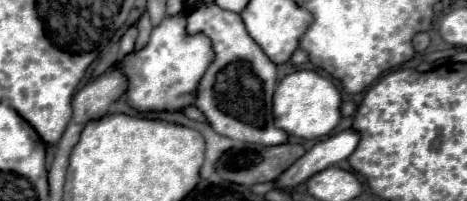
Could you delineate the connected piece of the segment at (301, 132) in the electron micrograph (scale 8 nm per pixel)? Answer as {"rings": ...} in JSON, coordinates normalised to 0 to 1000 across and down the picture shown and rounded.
{"rings":[[[666,343],[619,363],[593,423],[589,473],[585,473],[585,582],[589,582],[593,632],[602,632],[619,672],[649,682],[649,692],[683,692],[692,672],[704,672],[730,592],[726,532],[730,532],[726,443],[713,423],[709,393]]]}

